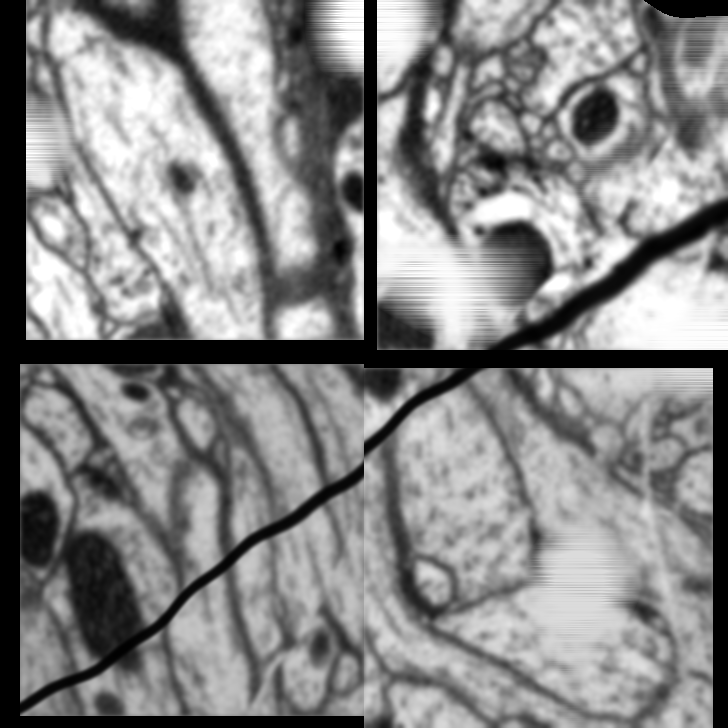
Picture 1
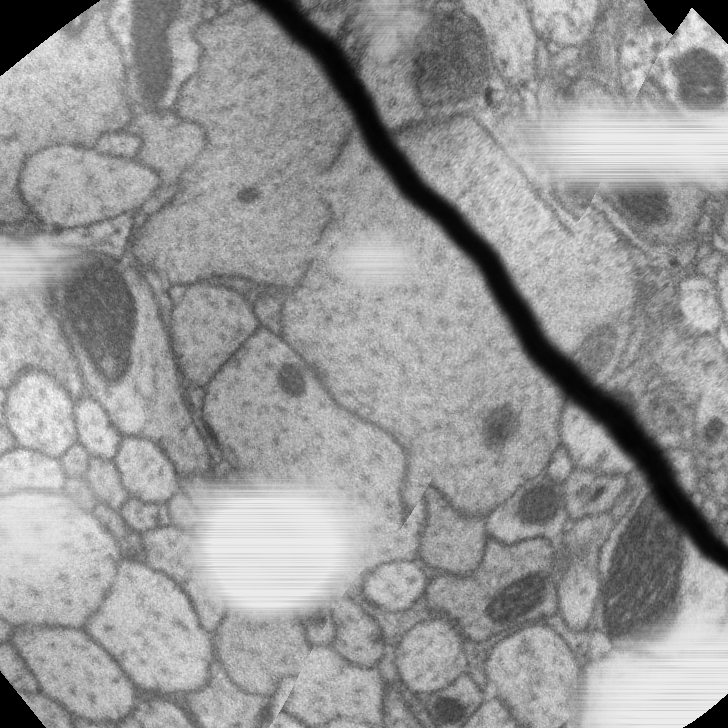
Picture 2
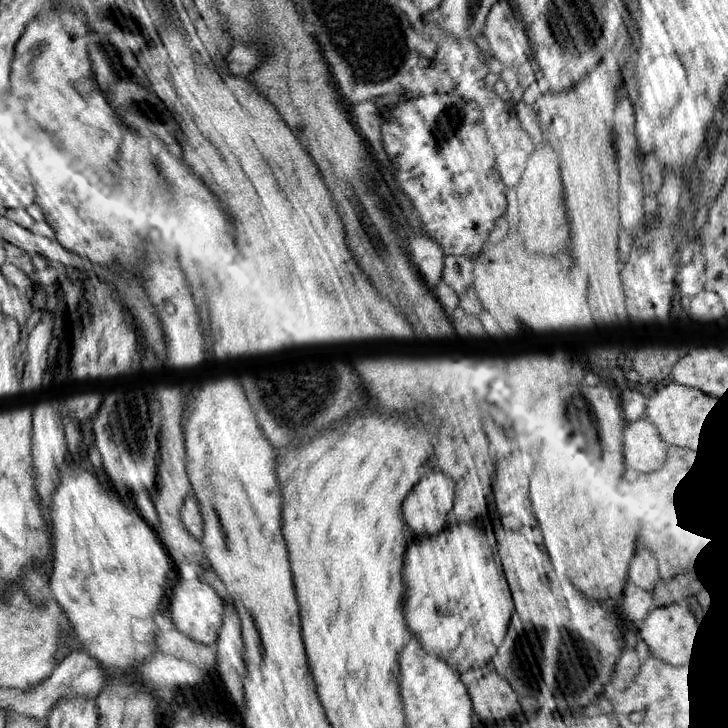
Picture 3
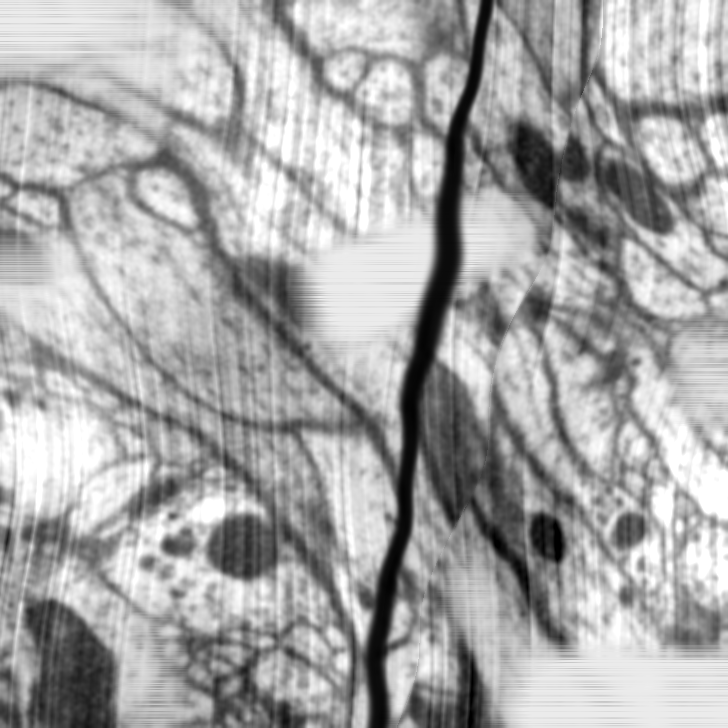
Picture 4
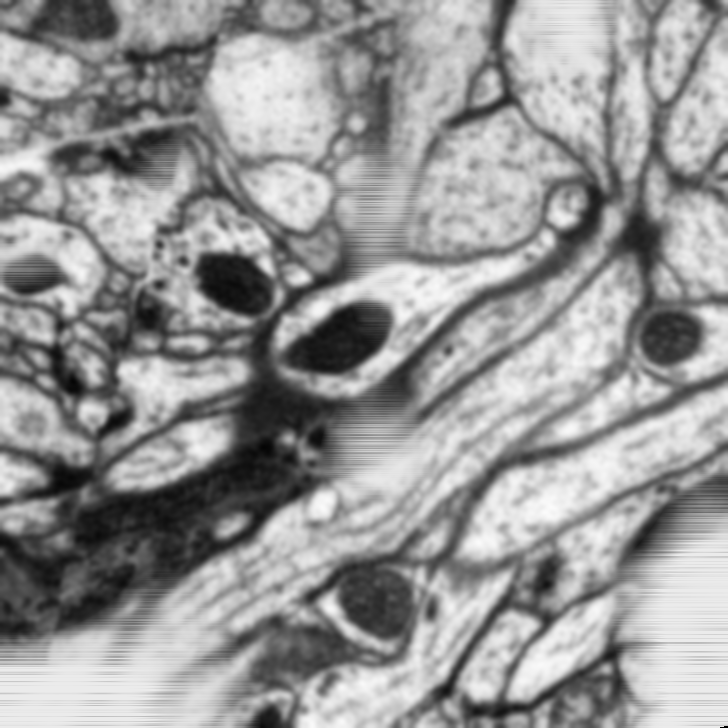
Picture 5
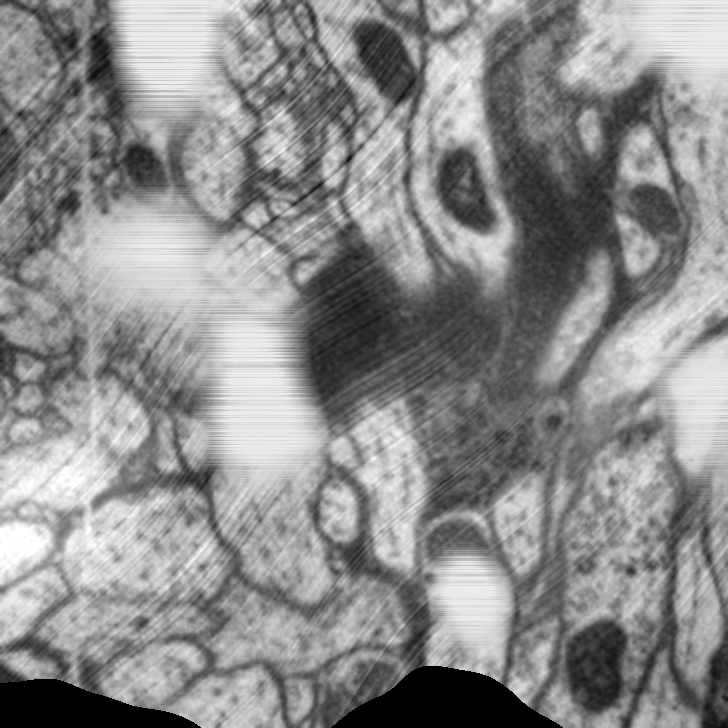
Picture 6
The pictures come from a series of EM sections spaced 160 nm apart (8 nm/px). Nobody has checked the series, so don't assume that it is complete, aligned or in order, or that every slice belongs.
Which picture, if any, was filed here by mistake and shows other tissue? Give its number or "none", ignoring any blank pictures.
2

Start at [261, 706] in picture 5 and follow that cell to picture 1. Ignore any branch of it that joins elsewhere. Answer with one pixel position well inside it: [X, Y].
[56, 223]

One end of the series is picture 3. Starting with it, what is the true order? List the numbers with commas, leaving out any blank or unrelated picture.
3, 4, 1, 5, 6

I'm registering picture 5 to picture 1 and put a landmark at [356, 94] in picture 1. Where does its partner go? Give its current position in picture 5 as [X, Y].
[148, 467]

